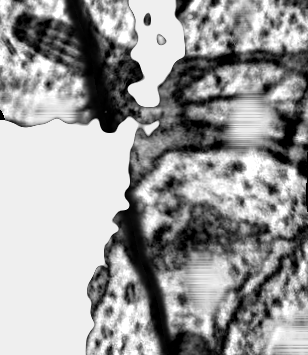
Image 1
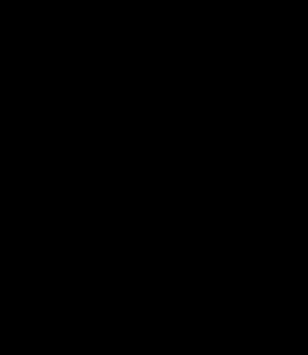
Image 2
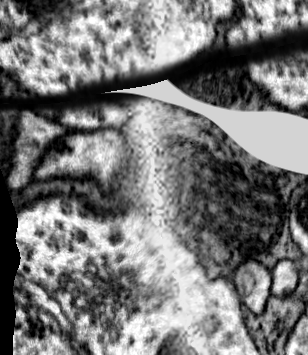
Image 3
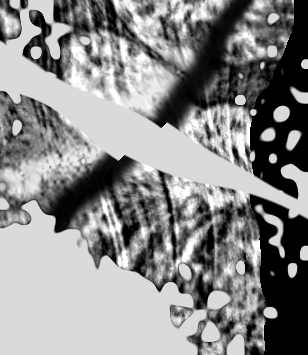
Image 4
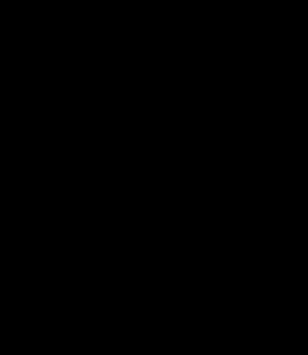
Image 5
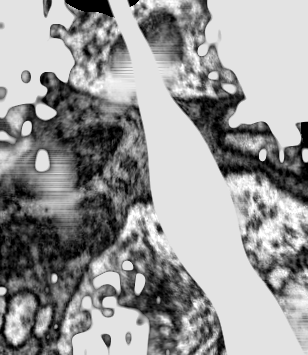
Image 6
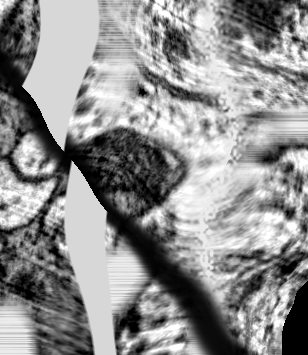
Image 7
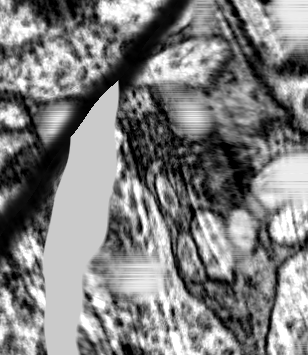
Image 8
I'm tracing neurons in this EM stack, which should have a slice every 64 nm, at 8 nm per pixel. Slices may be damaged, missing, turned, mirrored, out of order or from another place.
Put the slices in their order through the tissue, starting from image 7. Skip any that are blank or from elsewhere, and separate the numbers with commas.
7, 4, 8, 6, 1, 3

